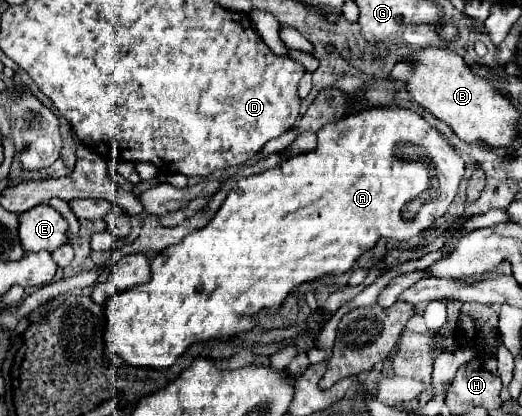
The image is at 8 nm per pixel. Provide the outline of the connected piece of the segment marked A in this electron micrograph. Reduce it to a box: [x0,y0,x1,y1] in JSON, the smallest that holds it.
[105,108,465,368]

